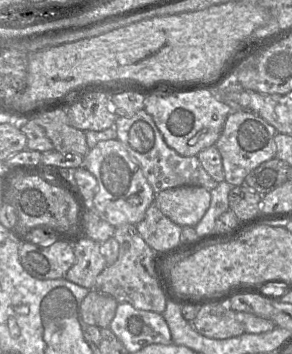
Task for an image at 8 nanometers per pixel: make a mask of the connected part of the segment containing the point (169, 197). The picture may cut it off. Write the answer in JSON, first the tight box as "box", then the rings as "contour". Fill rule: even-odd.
{"box":[154,186,210,227],"contour":[[[180,186],[157,193],[154,202],[174,223],[195,227],[209,208],[210,200],[210,191],[203,187]]]}

